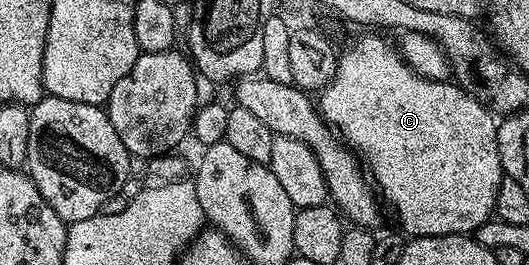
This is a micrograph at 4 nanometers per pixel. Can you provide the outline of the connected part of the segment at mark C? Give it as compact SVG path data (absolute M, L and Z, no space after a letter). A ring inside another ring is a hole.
M366 32L363 38L358 38L346 51L338 54L338 67L336 76L331 80L329 85L325 86L316 98L316 109L325 122L339 132L345 141L361 157L364 157L370 164L368 165L371 177L374 179L377 191L390 204L391 208L398 213L398 222L403 226L401 229L407 235L427 238L428 236L448 236L449 234L473 235L479 228L480 224L491 221L494 214L494 205L496 204L496 194L503 180L502 161L498 151L498 122L495 115L486 109L484 104L477 102L467 90L455 84L453 81L437 82L428 80L420 76L402 59L393 45L390 46L381 38L381 33Z

